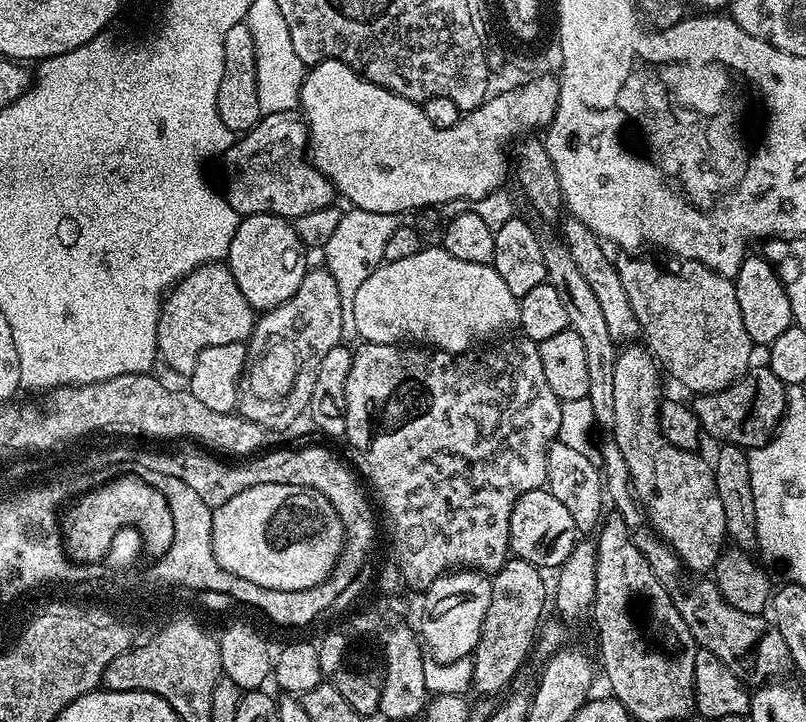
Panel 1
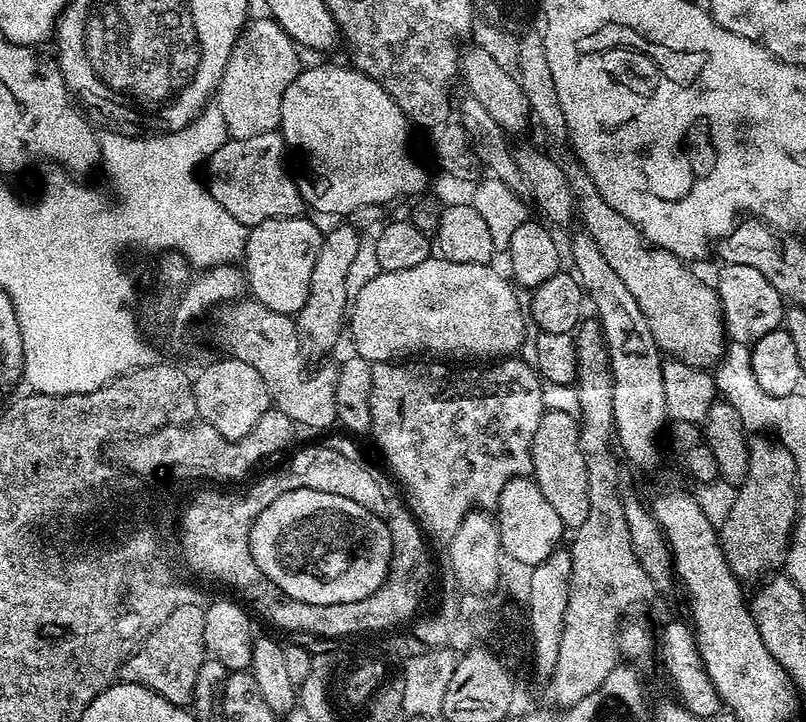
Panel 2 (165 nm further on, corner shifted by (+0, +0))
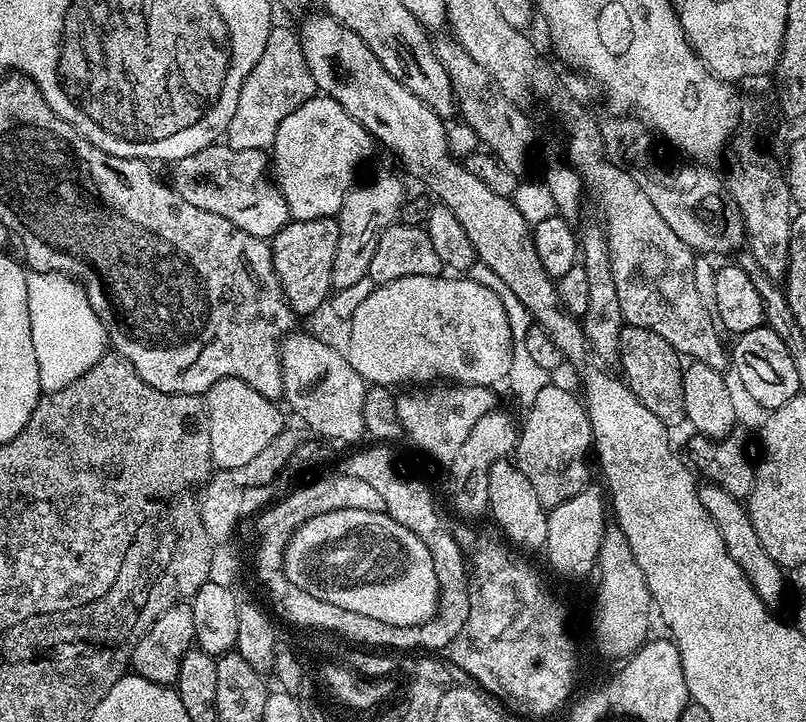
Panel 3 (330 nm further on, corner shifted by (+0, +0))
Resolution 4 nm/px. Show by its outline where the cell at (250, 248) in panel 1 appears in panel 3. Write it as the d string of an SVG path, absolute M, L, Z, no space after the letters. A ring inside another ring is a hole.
M323 216L313 220L292 220L280 233L272 237L270 243L274 270L278 274L278 282L292 311L303 314L316 312L323 304L325 307L333 291L334 250L338 250L336 219Z

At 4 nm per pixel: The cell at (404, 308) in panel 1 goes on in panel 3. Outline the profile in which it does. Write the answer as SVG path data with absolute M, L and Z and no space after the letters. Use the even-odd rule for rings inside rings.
M441 274L438 276L415 276L414 278L398 278L389 284L376 286L366 302L354 310L348 328L348 348L346 355L350 366L358 370L358 374L369 385L383 384L385 386L428 386L433 382L455 382L458 384L486 384L496 386L496 383L507 381L510 362L512 361L512 341L514 339L510 330L510 322L506 318L506 310L493 288L482 286L471 278L461 278L456 274Z

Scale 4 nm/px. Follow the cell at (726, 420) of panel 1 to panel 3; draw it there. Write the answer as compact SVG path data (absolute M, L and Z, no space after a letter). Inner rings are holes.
M628 324L620 331L618 350L620 351L618 365L620 364L622 379L638 398L638 402L642 402L642 406L646 406L646 410L651 410L669 429L675 430L679 424L683 425L685 423L682 402L684 369L682 357L674 350L674 346L670 346L666 338L654 334L654 330Z

